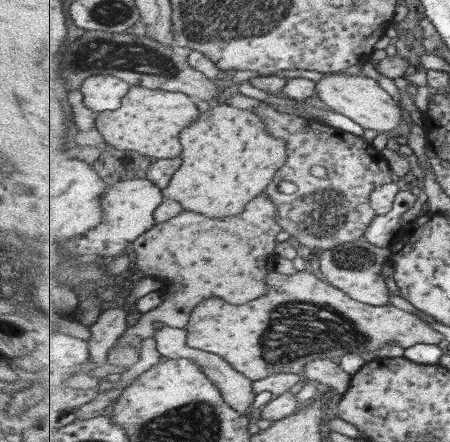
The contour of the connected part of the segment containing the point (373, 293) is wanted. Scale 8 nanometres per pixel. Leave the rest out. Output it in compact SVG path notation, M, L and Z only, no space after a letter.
M364 238L354 243L345 243L335 249L326 249L318 257L318 264L323 278L331 285L346 292L351 298L373 306L389 305L389 288L381 275L383 264L391 256L390 247L383 248L366 242Z

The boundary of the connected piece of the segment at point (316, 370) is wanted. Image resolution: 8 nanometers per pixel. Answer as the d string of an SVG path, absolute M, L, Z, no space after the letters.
M326 358L314 360L307 364L303 377L304 380L316 384L328 385L340 395L349 391L352 382L351 374L347 374L336 361L327 360Z

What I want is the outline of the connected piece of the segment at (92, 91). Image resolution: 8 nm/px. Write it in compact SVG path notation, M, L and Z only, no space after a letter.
M112 74L93 75L84 80L79 92L84 95L84 105L89 113L117 110L131 89L130 84Z

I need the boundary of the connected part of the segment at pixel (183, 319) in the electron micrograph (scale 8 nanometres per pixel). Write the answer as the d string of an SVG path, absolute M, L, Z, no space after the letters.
M259 196L247 206L247 212L243 216L211 220L197 212L183 212L173 220L157 224L145 235L141 235L132 244L138 268L145 275L175 284L177 289L169 297L164 295L161 306L151 312L141 313L138 321L119 338L119 347L134 346L154 336L153 322L186 329L195 306L205 298L219 296L223 300L231 300L231 304L247 304L270 291L266 278L274 270L277 255L278 243L274 236L283 230L282 225L275 222L278 208L269 198Z

